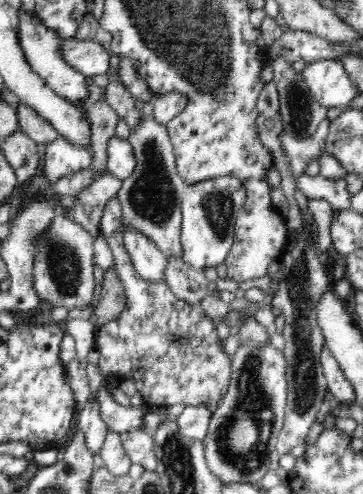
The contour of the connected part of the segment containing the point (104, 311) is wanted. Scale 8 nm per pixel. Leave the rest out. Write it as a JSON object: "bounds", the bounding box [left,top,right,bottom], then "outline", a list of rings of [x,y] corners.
{"bounds":[90,267,124,327],"outline":[[[114,267],[105,271],[103,284],[97,289],[98,305],[92,309],[90,321],[100,327],[116,320],[124,310],[124,286]]]}

